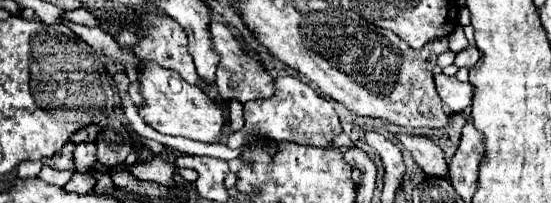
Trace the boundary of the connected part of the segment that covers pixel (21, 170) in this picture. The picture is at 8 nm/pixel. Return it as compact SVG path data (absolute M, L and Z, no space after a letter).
M24 160L24 162L20 162L20 164L18 164L18 168L16 168L16 174L18 174L20 178L32 178L32 176L38 176L40 168L42 168L42 162Z

